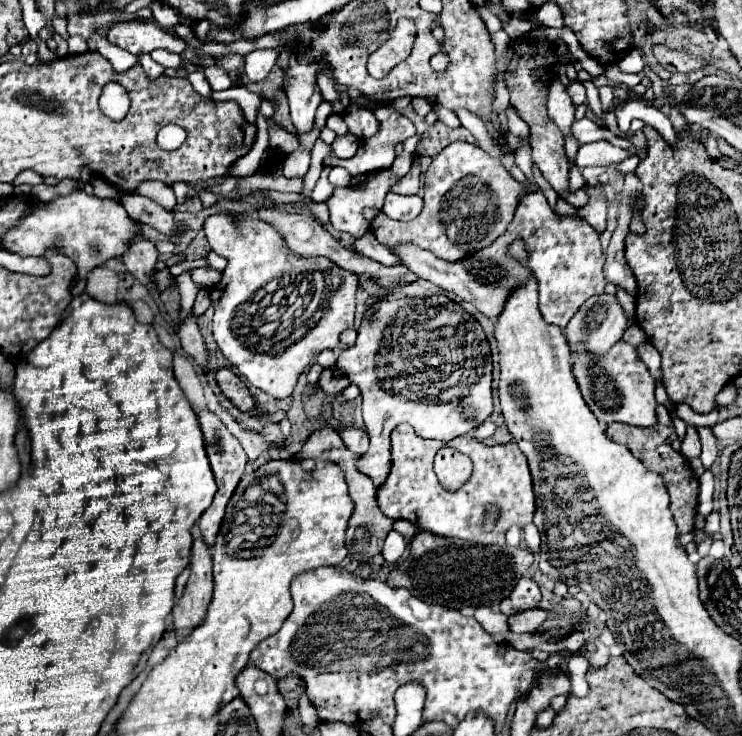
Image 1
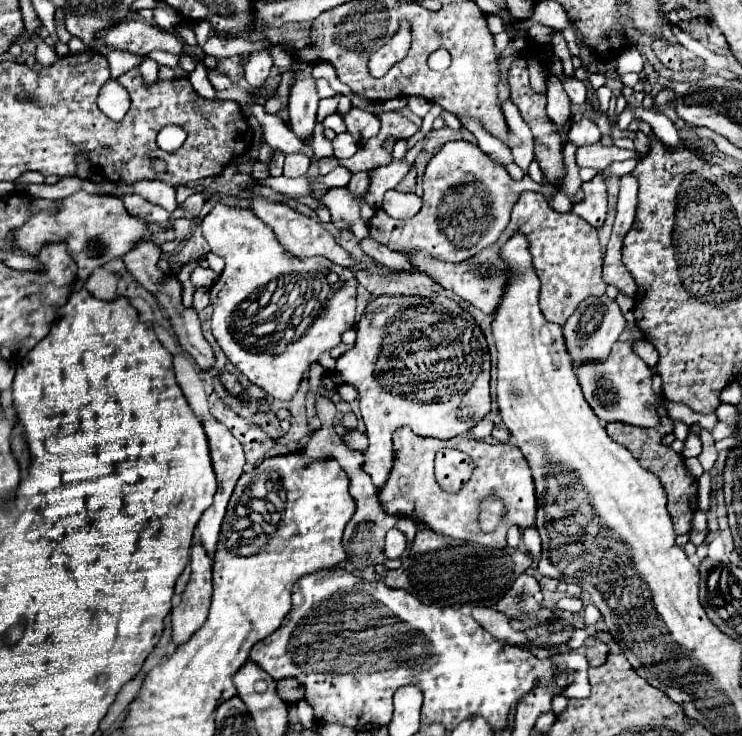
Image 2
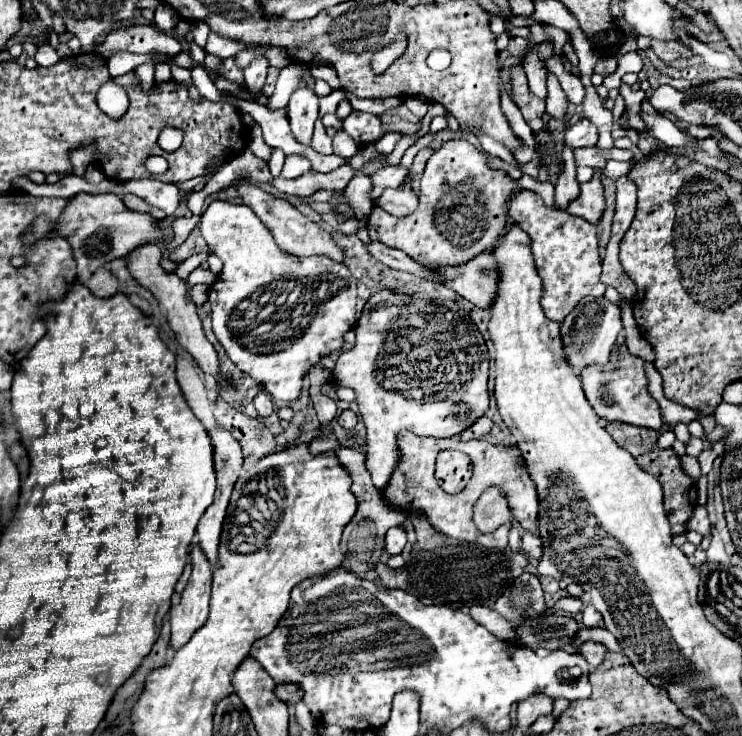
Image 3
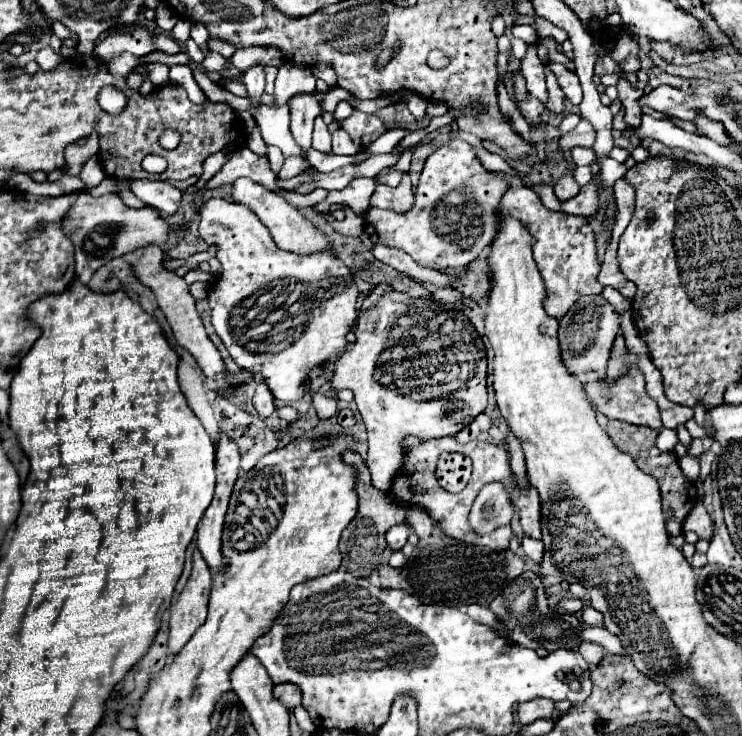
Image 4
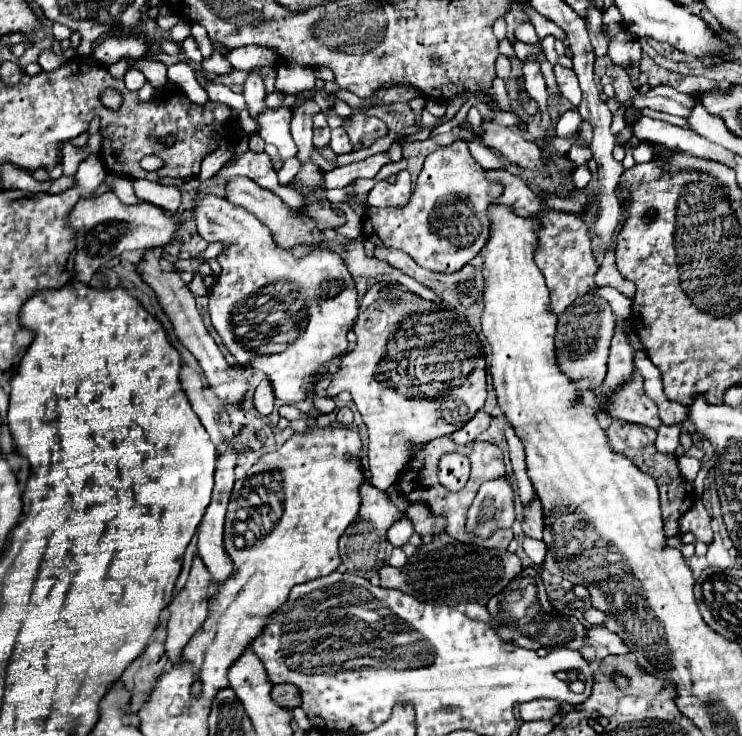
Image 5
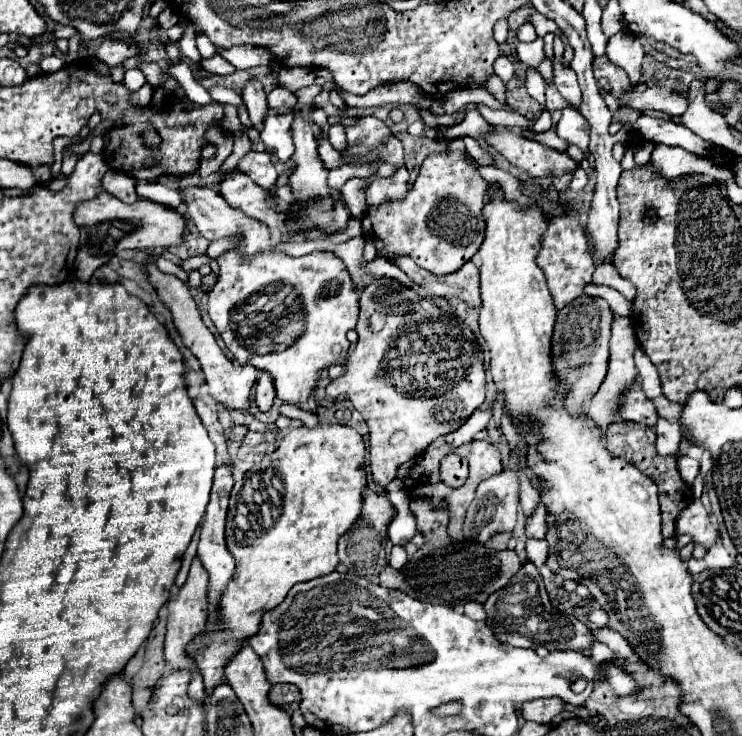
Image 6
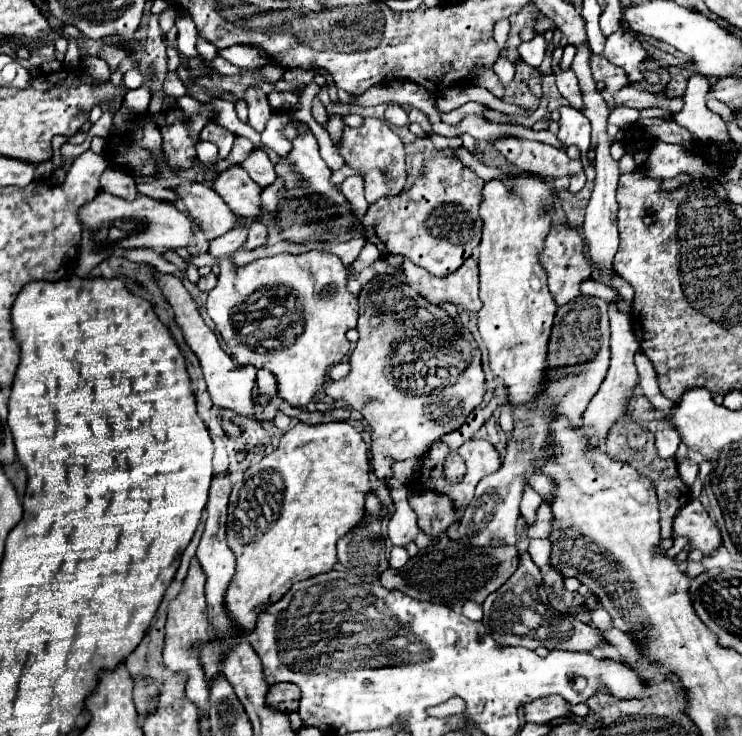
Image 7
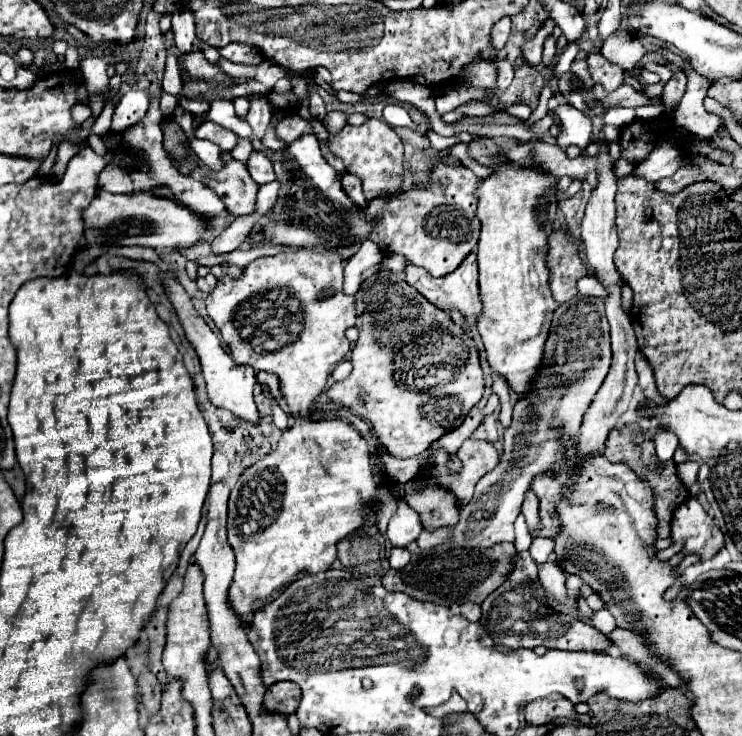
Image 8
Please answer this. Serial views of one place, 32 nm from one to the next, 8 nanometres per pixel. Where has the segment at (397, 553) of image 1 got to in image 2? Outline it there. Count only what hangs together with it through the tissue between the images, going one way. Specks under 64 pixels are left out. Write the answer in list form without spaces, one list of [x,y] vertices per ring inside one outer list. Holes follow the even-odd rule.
[[[392,528],[386,534],[386,548],[384,548],[386,558],[398,558],[398,556],[402,556],[402,552],[404,552],[404,540],[406,540],[404,534],[398,528]]]

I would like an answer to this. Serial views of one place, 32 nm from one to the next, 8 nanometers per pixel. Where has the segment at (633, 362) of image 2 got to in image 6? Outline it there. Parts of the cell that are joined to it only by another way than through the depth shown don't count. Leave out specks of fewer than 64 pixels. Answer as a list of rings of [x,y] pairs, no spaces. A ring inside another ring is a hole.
[[[636,382],[624,396],[622,400],[622,418],[624,420],[632,420],[632,422],[640,422],[646,426],[656,424],[658,414],[654,404],[644,396],[640,382]]]

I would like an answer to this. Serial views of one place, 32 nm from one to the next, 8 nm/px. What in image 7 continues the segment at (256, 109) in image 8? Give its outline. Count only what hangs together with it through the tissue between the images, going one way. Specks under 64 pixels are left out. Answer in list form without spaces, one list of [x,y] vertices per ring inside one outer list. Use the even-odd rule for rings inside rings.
[[[250,88],[244,96],[244,100],[248,102],[248,124],[258,132],[262,134],[264,128],[266,128],[266,122],[270,120],[272,116],[272,108],[266,100],[266,94],[260,92],[260,90],[254,90]]]

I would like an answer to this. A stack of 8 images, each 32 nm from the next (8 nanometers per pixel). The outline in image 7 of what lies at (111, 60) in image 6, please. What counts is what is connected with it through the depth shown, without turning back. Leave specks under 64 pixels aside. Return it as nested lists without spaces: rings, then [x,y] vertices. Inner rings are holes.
[[[102,46],[102,50],[100,50],[100,58],[104,58],[108,64],[110,64],[110,70],[116,70],[118,68],[118,64],[126,58],[126,50],[124,48],[120,48],[120,46]]]

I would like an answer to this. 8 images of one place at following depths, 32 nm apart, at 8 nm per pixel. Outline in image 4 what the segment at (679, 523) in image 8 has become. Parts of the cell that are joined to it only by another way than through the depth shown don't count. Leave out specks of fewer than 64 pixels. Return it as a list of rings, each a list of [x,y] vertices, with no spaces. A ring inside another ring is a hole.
[[[700,500],[692,508],[692,512],[684,518],[682,530],[694,530],[700,540],[712,540],[712,520]]]

